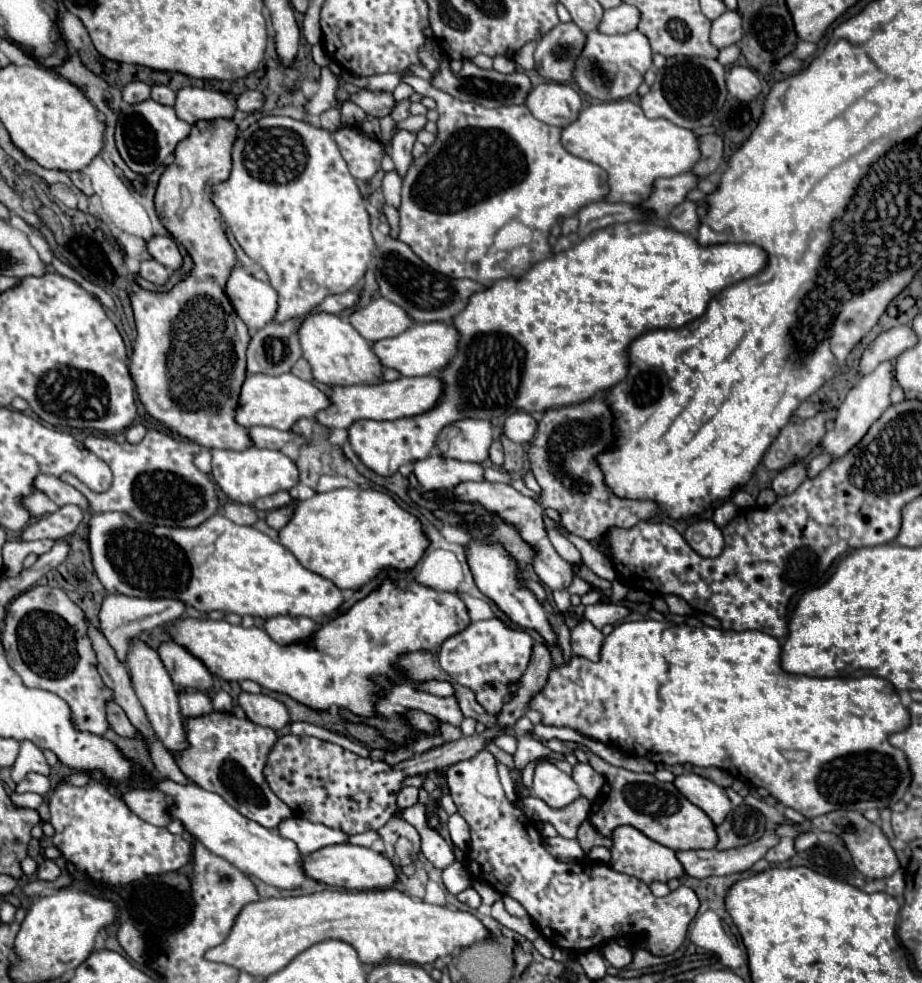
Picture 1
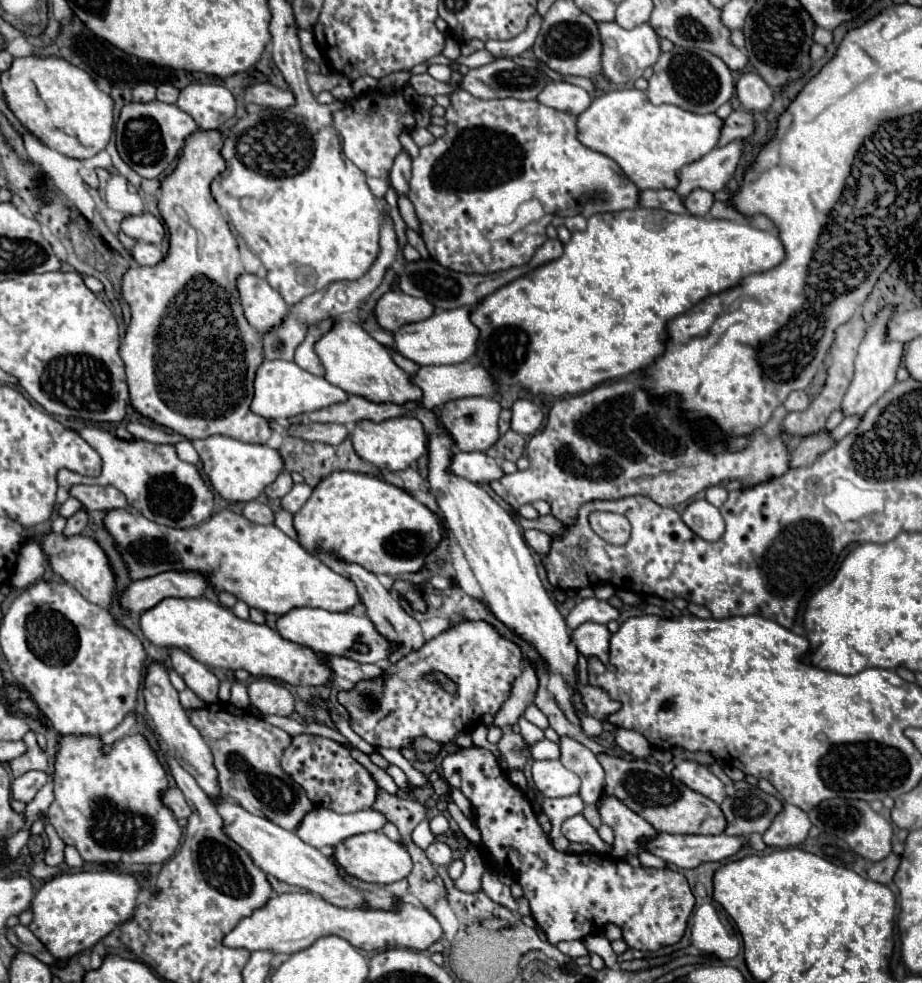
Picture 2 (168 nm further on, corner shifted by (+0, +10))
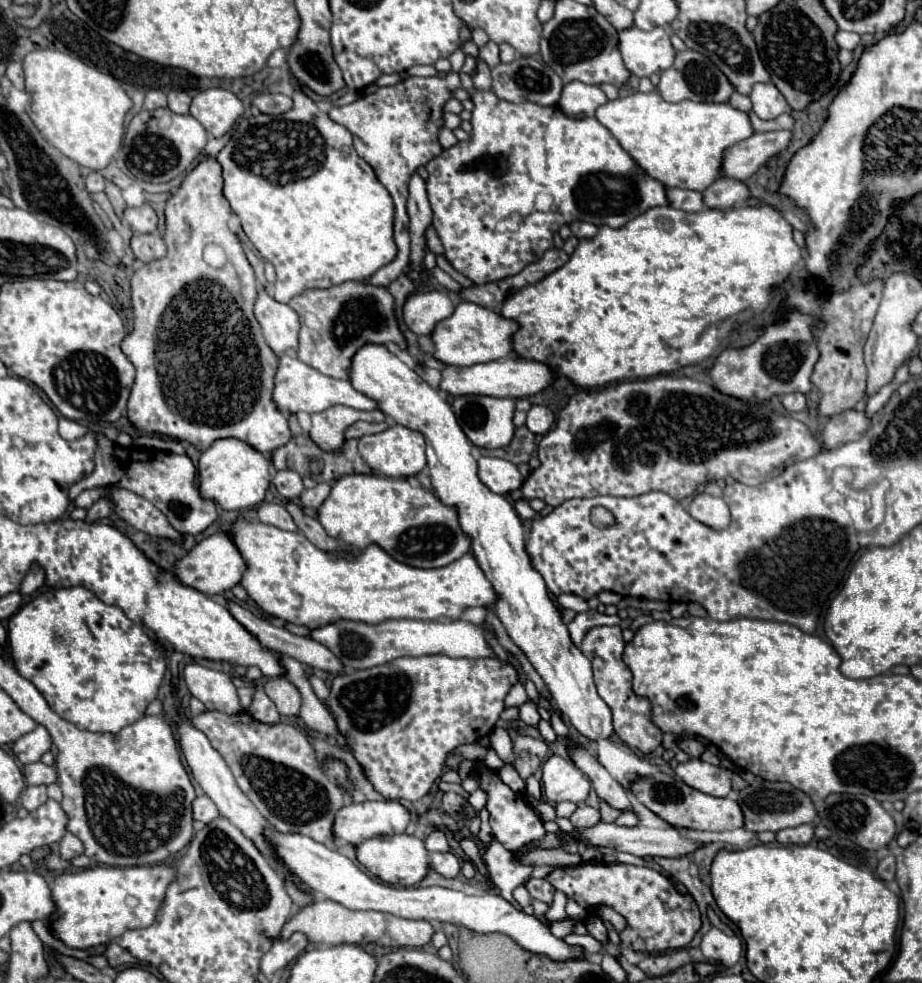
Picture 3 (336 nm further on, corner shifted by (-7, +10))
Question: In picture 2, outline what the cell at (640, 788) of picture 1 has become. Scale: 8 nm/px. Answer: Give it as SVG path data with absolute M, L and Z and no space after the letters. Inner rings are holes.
M605 753L597 755L599 763L605 769L605 793L619 797L631 811L641 815L661 833L699 833L699 835L717 835L727 827L727 819L717 803L705 795L691 791L687 785L679 783L675 777L663 773L657 763L647 761L627 761L609 757Z

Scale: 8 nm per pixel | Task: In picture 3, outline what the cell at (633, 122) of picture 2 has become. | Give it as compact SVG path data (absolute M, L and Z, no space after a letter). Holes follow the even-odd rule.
M658 91L634 93L596 109L596 119L618 139L640 169L666 187L704 191L722 173L722 151L754 131L744 111L728 103L668 103Z

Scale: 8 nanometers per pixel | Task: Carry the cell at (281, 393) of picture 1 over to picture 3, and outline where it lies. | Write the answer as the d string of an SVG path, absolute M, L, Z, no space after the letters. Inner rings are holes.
M280 355L278 357L278 371L276 371L276 379L274 379L274 393L272 393L272 399L276 403L276 407L284 413L300 413L300 411L306 411L306 413L318 413L318 411L324 411L328 407L334 407L334 405L346 405L346 407L352 407L352 409L364 409L364 411L370 411L370 409L376 409L376 401L368 399L366 395L358 393L350 381L344 381L344 379L334 379L334 377L326 377L322 373L318 373L316 369L312 369L310 365L302 363L298 357L294 355Z

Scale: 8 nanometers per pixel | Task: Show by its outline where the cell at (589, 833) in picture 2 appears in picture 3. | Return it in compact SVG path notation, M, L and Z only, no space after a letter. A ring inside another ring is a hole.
M582 803L582 805L574 811L574 815L570 817L570 821L572 821L574 827L590 829L590 827L594 827L594 825L600 821L600 813L598 813L598 809L588 807L588 805Z

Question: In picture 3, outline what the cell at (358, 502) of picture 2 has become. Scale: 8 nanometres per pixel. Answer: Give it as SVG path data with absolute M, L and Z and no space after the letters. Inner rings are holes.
M362 473L344 475L332 485L328 499L316 511L318 511L316 519L326 529L326 533L332 535L334 539L340 539L352 551L362 551L368 545L376 543L396 561L412 565L412 567L420 567L420 569L444 567L444 565L460 559L462 555L466 555L470 549L470 539L462 533L456 511L452 507L442 505L430 491L426 491L422 487L414 489L406 479L392 479L392 477L382 477L382 475L362 475Z

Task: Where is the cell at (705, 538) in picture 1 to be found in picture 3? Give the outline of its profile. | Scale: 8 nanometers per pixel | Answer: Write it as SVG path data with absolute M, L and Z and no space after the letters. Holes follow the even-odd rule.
M698 493L694 497L694 501L690 503L688 513L696 521L700 521L700 523L704 523L704 525L708 525L710 529L716 529L716 531L726 529L730 525L730 509L724 503L724 499L712 497L708 493Z

